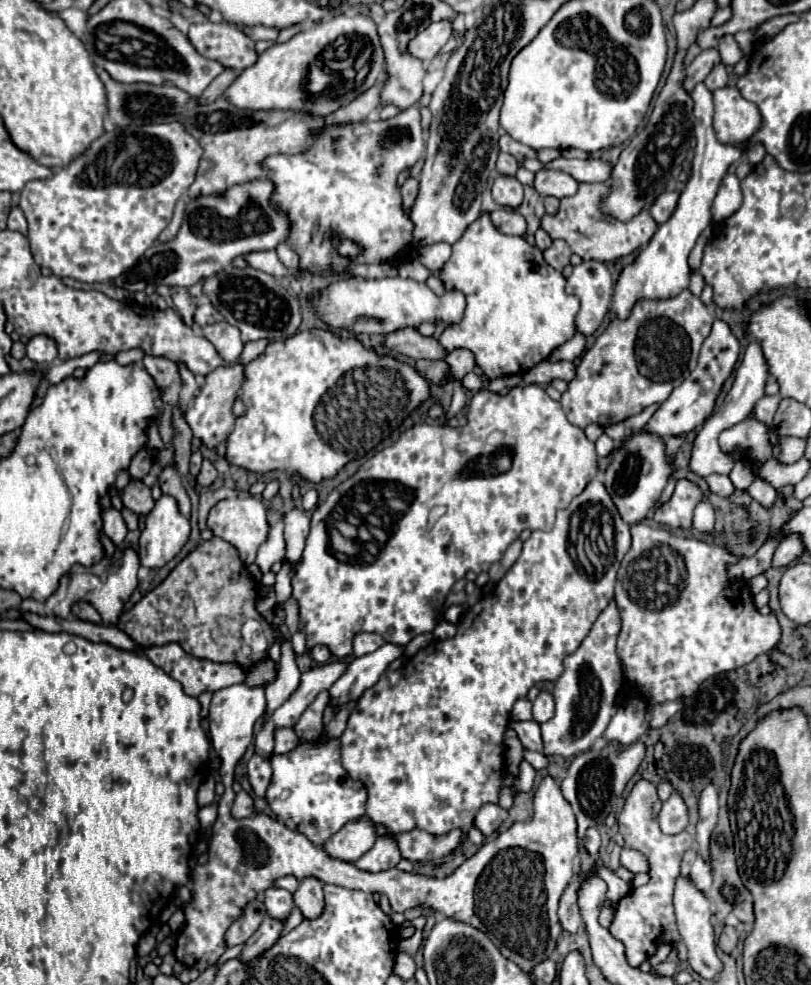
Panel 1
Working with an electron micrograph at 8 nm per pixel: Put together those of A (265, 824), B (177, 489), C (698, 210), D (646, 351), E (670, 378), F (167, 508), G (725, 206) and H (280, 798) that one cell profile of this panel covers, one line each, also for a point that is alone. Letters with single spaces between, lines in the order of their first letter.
A
B
C
D E
F
G
H

